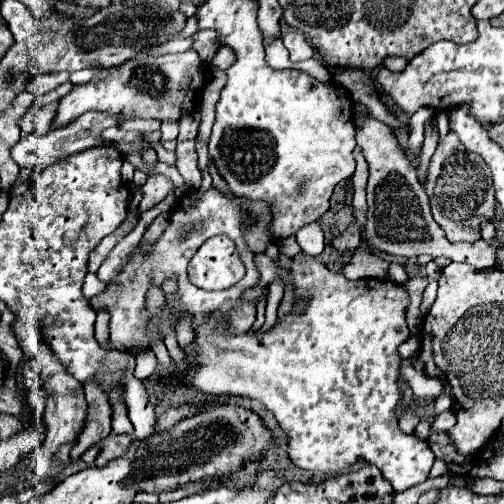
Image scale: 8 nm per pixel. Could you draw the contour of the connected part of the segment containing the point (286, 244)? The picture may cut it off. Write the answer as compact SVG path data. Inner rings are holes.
M295 236L281 239L278 242L276 241L275 244L279 248L279 251L290 259L293 259L301 251Z

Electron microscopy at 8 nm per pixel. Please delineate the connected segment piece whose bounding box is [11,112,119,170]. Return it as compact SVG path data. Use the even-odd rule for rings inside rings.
M89 112L89 114L83 114L79 116L79 120L75 120L73 124L67 124L63 128L57 128L49 134L37 134L33 132L31 136L27 138L21 138L13 148L11 148L11 158L17 162L19 168L47 168L63 158L67 158L69 154L75 154L75 152L83 152L87 148L93 148L93 146L99 146L99 144L105 144L105 138L101 136L105 128L109 126L115 126L119 124L119 118L117 116L109 116L109 114L99 114L99 112Z

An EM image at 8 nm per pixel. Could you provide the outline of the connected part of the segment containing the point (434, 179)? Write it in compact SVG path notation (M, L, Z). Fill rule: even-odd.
M453 132L439 142L427 176L427 196L431 200L431 212L435 222L443 228L447 240L451 242L475 242L479 240L479 222L491 220L495 214L495 194L491 172L481 156L467 152ZM431 172L439 176L431 176Z

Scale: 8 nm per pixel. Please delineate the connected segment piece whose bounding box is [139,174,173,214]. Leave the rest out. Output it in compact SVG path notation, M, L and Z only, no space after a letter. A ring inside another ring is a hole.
M163 174L148 177L143 186L143 200L139 204L139 212L143 214L149 208L153 208L155 204L159 204L171 192L171 188L173 188L173 182Z

